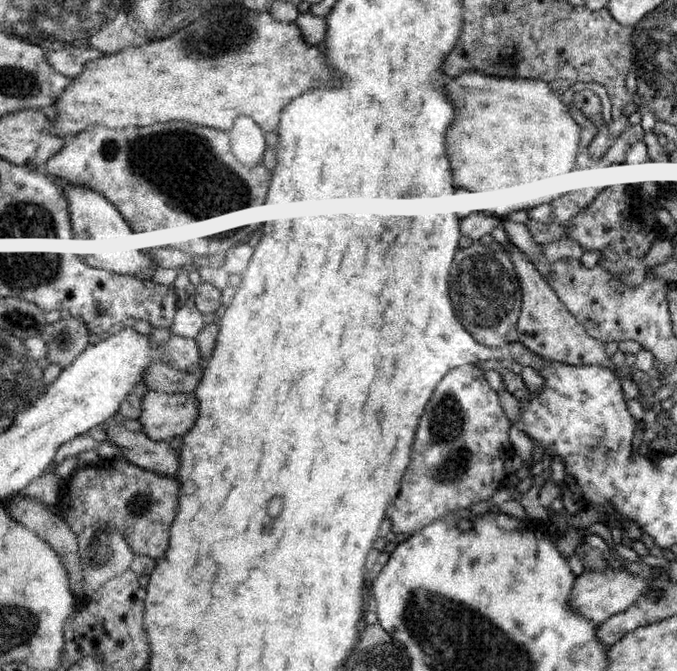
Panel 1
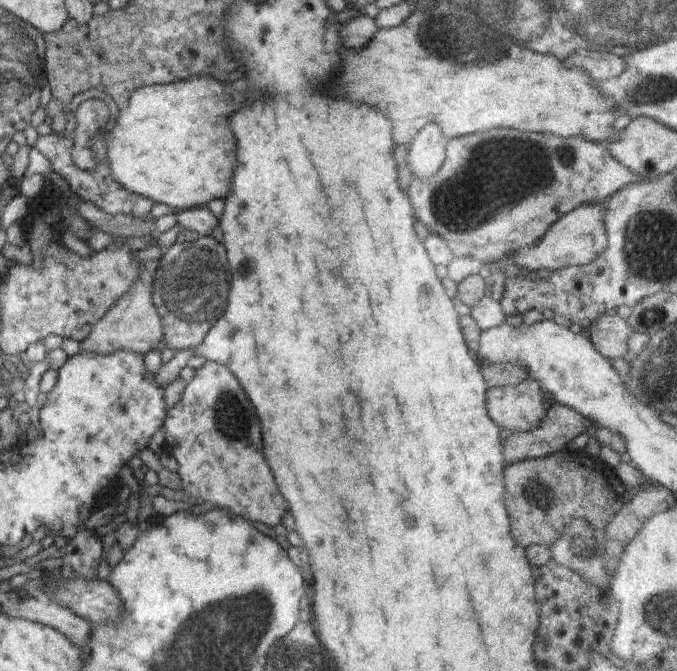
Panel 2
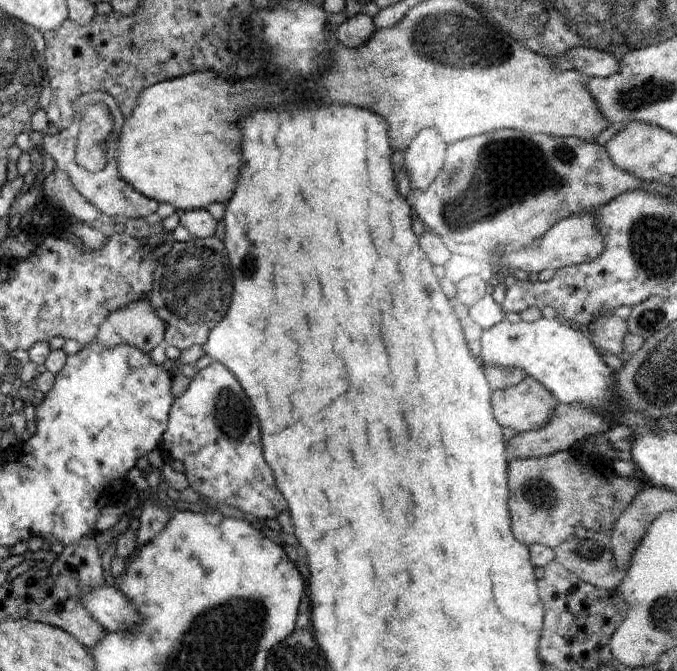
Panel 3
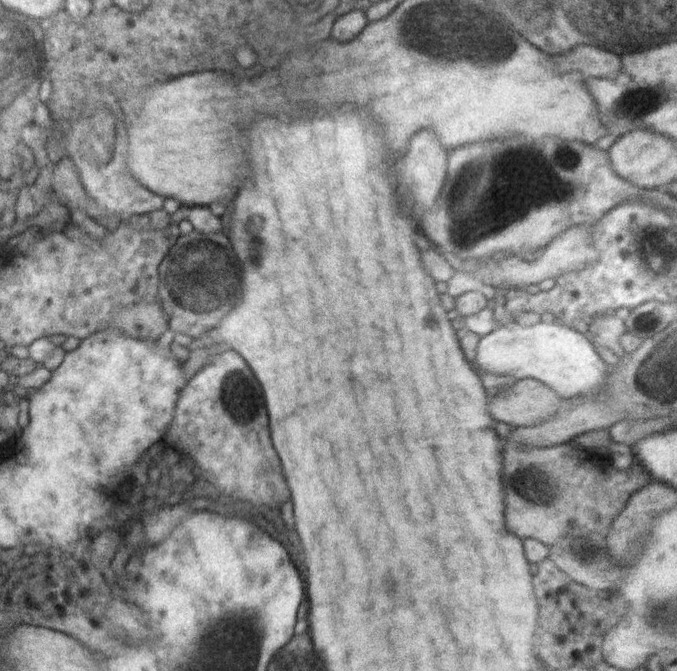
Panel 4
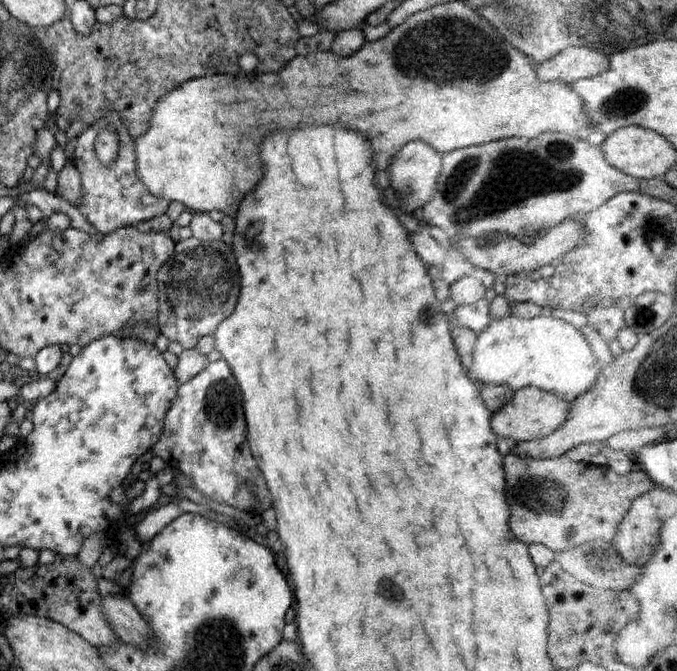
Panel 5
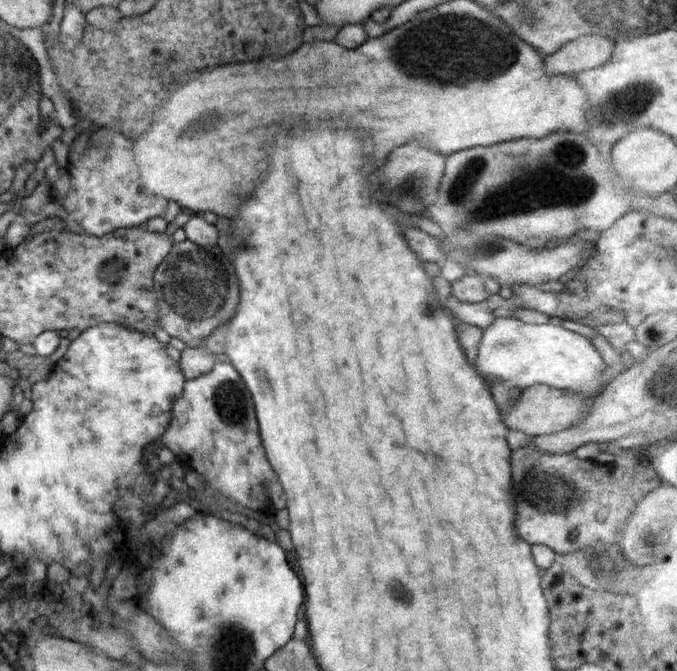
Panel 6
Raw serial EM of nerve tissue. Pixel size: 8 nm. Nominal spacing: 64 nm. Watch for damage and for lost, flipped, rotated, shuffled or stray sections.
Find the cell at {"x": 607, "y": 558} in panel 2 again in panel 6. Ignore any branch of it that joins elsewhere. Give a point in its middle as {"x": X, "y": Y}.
{"x": 645, "y": 541}

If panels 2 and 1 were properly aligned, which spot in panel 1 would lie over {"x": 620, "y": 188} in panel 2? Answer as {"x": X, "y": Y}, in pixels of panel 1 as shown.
{"x": 55, "y": 182}

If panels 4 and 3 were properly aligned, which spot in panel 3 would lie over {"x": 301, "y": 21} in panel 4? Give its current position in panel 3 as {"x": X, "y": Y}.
{"x": 305, "y": 19}

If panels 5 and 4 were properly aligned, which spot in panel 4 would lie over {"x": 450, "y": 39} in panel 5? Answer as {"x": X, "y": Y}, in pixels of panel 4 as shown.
{"x": 454, "y": 19}

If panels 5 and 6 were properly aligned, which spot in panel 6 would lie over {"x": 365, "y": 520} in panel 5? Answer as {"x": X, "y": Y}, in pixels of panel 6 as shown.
{"x": 375, "y": 518}

